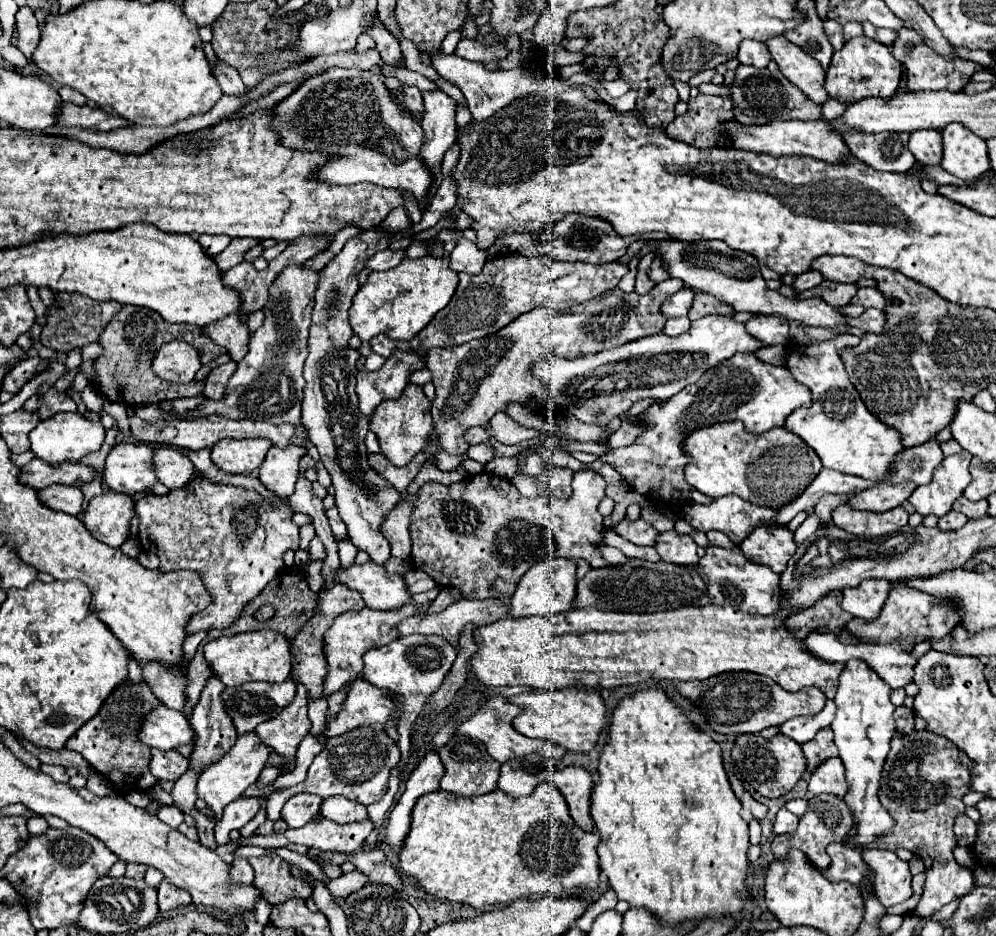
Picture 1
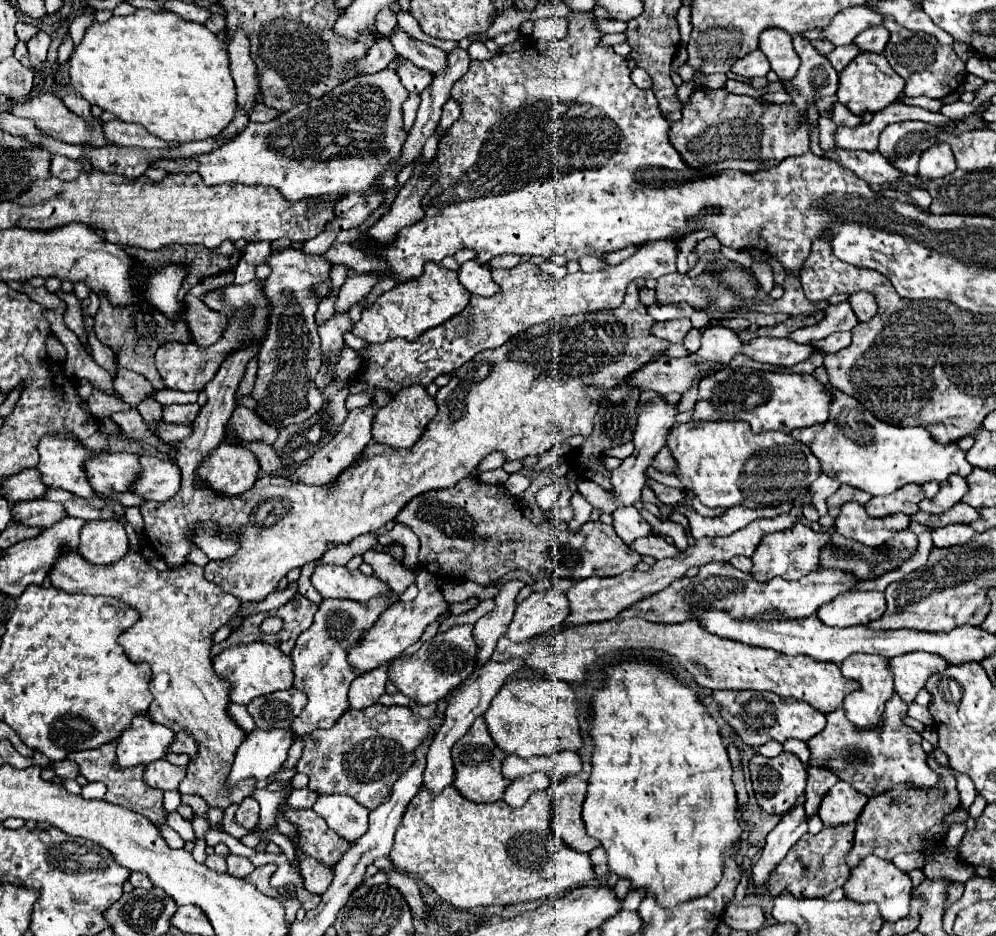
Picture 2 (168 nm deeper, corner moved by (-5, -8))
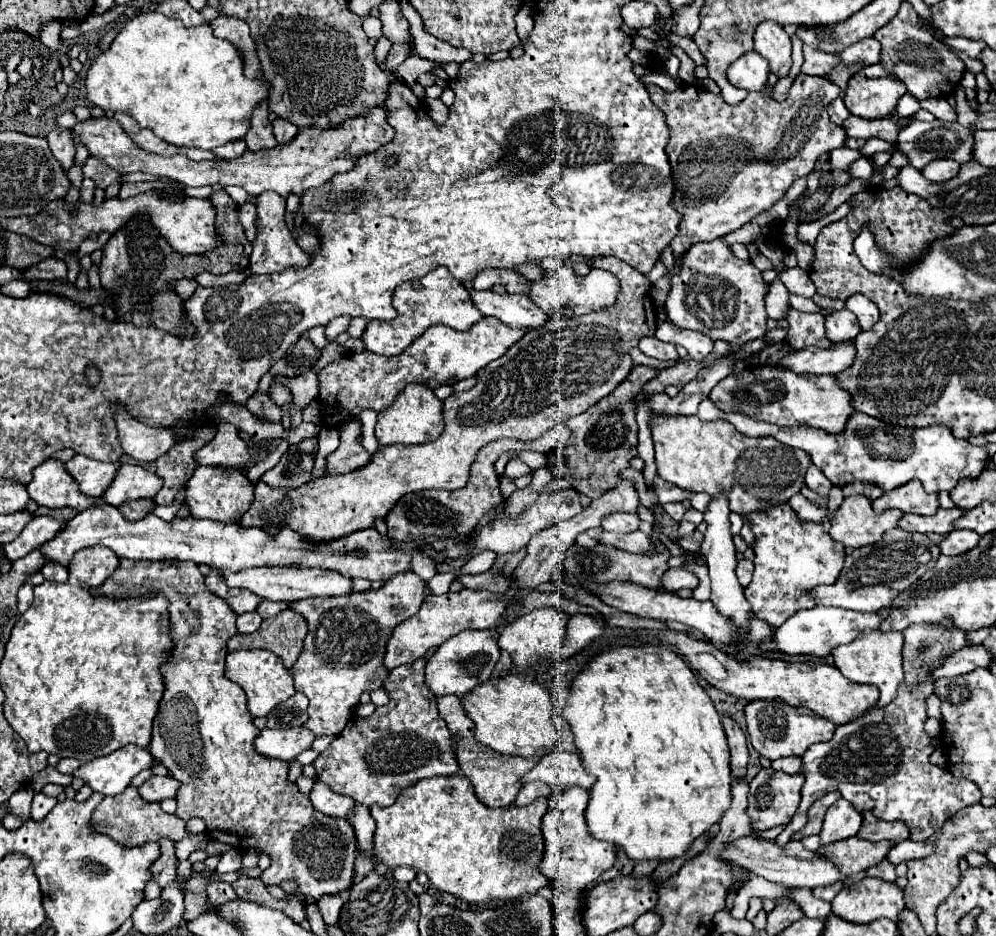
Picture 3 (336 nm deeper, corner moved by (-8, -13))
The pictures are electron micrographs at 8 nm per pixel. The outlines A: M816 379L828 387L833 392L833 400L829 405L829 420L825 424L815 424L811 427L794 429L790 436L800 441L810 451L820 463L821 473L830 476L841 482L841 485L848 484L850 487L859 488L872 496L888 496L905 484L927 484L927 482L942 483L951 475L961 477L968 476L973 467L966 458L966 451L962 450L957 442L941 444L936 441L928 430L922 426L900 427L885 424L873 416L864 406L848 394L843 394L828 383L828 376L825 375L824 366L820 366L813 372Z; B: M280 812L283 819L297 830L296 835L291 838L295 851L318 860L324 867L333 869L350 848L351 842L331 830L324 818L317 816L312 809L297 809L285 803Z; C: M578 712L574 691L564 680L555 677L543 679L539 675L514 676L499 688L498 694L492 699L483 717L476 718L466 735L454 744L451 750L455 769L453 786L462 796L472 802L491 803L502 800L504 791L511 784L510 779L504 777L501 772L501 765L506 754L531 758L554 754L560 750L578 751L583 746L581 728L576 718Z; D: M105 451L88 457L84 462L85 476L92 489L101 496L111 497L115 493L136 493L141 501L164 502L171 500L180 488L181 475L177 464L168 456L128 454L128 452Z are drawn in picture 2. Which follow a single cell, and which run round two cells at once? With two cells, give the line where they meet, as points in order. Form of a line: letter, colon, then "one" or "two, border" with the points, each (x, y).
A: one
B: one
C: two, border (483, 717), (491, 739), (505, 754)
D: two, border (139, 454), (138, 463), (140, 468), (135, 479), (128, 486), (129, 490)

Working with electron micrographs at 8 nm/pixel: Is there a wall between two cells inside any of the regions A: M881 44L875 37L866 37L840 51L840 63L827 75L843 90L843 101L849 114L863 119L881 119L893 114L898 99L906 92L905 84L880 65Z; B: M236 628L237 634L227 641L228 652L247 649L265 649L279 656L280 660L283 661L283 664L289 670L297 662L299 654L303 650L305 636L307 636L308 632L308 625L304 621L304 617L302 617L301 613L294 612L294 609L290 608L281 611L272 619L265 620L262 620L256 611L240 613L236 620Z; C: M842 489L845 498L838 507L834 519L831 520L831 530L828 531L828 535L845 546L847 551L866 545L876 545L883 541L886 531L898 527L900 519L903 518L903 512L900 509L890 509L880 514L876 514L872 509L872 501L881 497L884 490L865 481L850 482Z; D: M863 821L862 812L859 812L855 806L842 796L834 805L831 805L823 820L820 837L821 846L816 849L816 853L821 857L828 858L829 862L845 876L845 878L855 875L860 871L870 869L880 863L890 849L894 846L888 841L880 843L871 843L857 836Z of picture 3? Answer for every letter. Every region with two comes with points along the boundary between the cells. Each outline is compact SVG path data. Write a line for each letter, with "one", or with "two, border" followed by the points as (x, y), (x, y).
A: two, border (879, 64), (871, 64), (860, 68), (848, 79), (844, 90)
B: two, border (262, 620), (253, 632), (237, 634)
C: two, border (845, 497), (861, 493), (871, 502)
D: two, border (856, 835), (838, 840), (821, 844)

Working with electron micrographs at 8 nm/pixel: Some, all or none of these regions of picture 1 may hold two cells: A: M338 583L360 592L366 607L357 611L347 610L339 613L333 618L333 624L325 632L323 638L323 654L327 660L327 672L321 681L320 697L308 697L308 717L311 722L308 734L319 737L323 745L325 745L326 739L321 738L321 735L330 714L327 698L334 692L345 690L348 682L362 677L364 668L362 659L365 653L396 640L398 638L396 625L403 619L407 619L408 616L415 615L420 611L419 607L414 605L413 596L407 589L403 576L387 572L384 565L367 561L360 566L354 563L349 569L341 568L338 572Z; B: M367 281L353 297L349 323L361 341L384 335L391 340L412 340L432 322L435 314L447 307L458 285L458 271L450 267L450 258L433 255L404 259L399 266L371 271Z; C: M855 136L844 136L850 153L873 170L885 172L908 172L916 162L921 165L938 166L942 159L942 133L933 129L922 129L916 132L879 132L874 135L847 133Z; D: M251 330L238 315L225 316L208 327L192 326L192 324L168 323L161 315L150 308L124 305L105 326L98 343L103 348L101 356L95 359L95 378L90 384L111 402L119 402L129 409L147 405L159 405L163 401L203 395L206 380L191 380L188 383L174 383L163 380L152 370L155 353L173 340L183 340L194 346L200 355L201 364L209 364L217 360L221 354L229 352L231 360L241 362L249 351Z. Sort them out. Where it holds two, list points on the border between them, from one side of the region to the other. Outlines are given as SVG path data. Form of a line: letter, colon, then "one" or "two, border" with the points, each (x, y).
A: two, border (413, 605), (405, 604), (395, 609), (385, 610), (366, 607)
B: one
C: two, border (910, 133), (907, 138), (907, 146), (916, 161)
D: two, border (202, 329), (214, 341), (227, 351)

